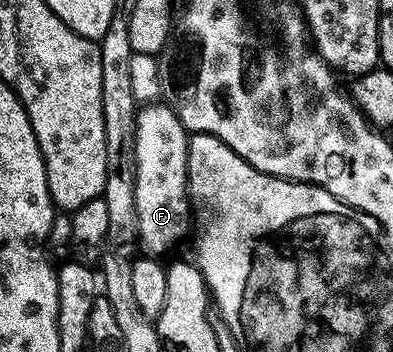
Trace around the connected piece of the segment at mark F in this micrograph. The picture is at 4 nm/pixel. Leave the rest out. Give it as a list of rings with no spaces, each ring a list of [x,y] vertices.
[[[144,104],[136,115],[132,157],[136,168],[134,208],[138,212],[141,247],[149,255],[168,254],[193,229],[192,199],[188,197],[188,139],[190,133],[167,104]]]

